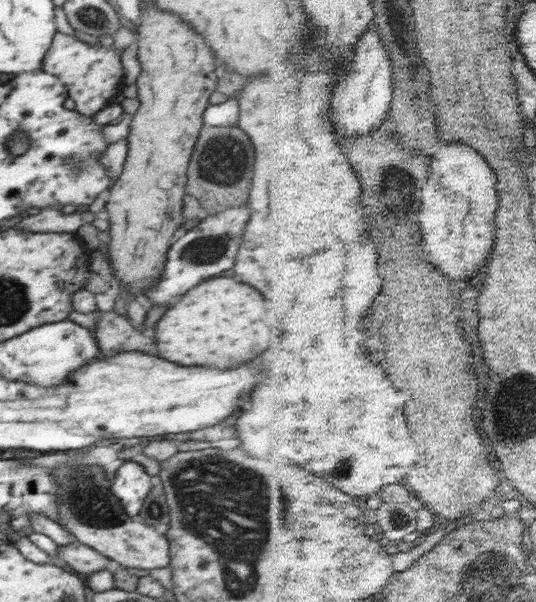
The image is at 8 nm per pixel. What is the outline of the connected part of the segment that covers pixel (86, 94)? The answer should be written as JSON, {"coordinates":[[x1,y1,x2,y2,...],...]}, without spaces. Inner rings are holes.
{"coordinates":[[57,32,48,52,45,53,41,69,59,78,66,86,69,103,77,112,92,116,103,107,115,104,117,94,121,89,123,92,125,83,122,81,119,87,118,81,124,80,123,76,125,76,120,59,122,53,123,50,116,49,114,45,105,47,101,44,99,46,86,44,75,36]]}

